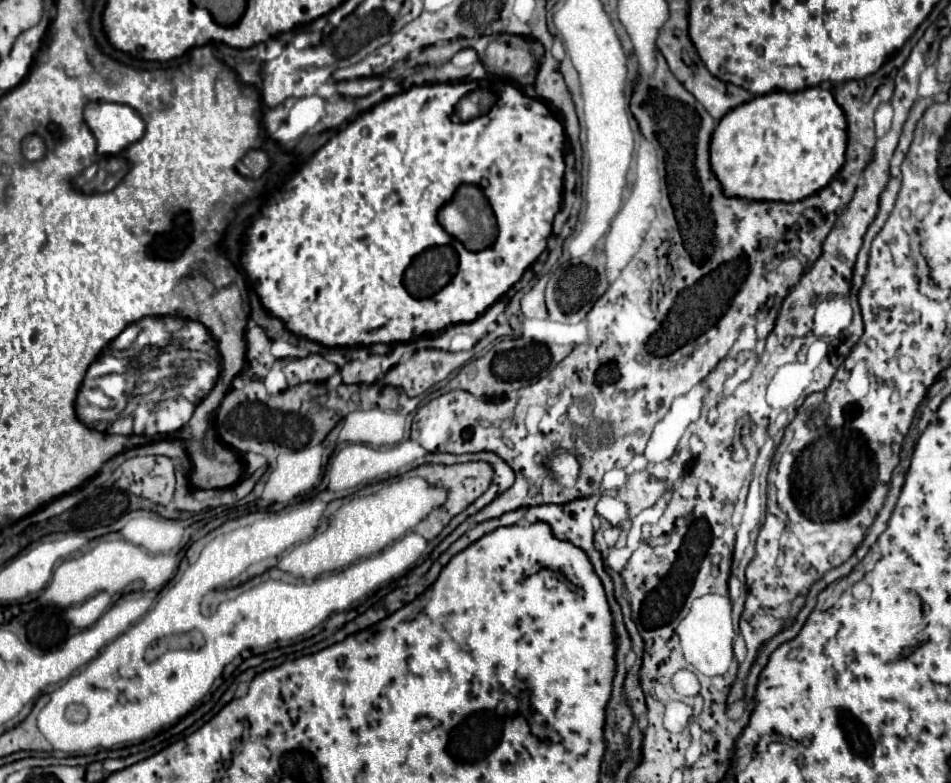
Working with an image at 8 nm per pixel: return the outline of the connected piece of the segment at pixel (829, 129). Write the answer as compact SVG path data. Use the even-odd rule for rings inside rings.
M812 87L800 93L774 91L758 95L748 103L738 105L718 123L710 143L710 163L726 195L754 199L754 201L800 201L826 187L830 179L840 171L846 159L844 151L844 127L848 127L844 111L836 103L834 95L826 89Z

